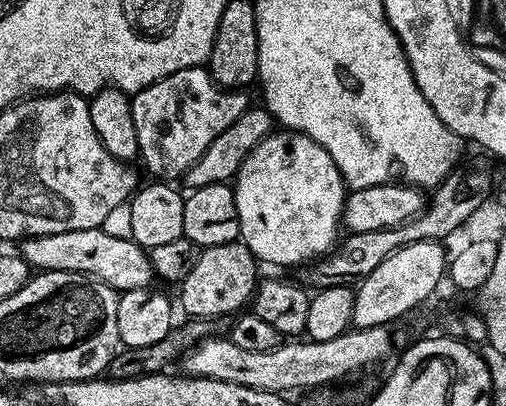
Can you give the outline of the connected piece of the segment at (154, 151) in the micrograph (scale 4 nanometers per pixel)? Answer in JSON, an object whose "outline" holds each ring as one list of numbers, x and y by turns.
{"outline":[[192,66,183,68,163,80,159,80,150,86,142,86,132,95,133,119,135,120,135,136,137,137,137,152,140,161,145,161,147,169,153,173,157,180,181,180,185,173,211,148,211,140,219,136,219,132,227,132,239,116,243,116,245,110,250,109,251,102,244,89,226,88,213,81,205,66]]}

